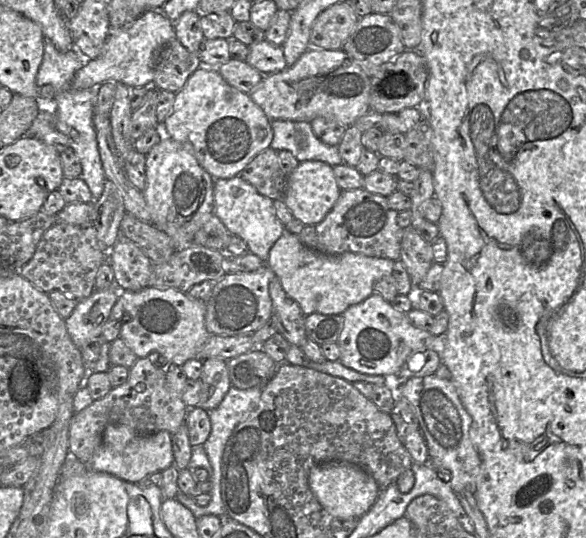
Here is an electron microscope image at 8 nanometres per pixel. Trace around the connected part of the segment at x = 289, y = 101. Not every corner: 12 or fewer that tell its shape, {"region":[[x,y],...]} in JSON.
{"region":[[309,47],[249,93],[270,121],[370,111],[370,78],[345,51]]}

